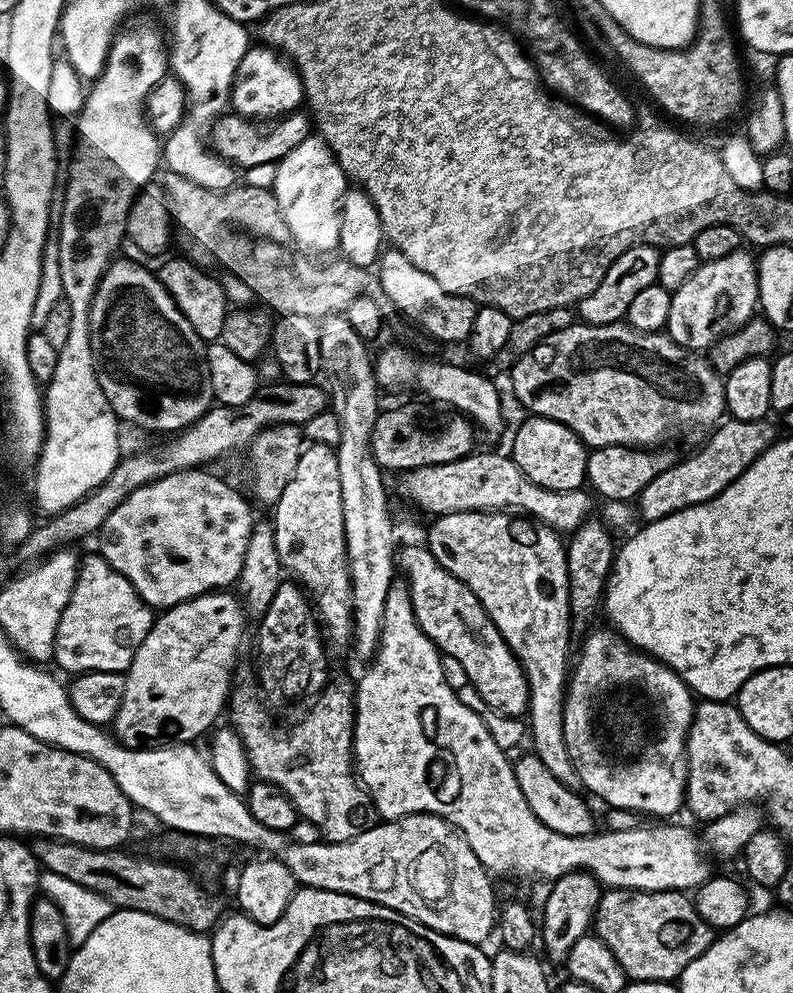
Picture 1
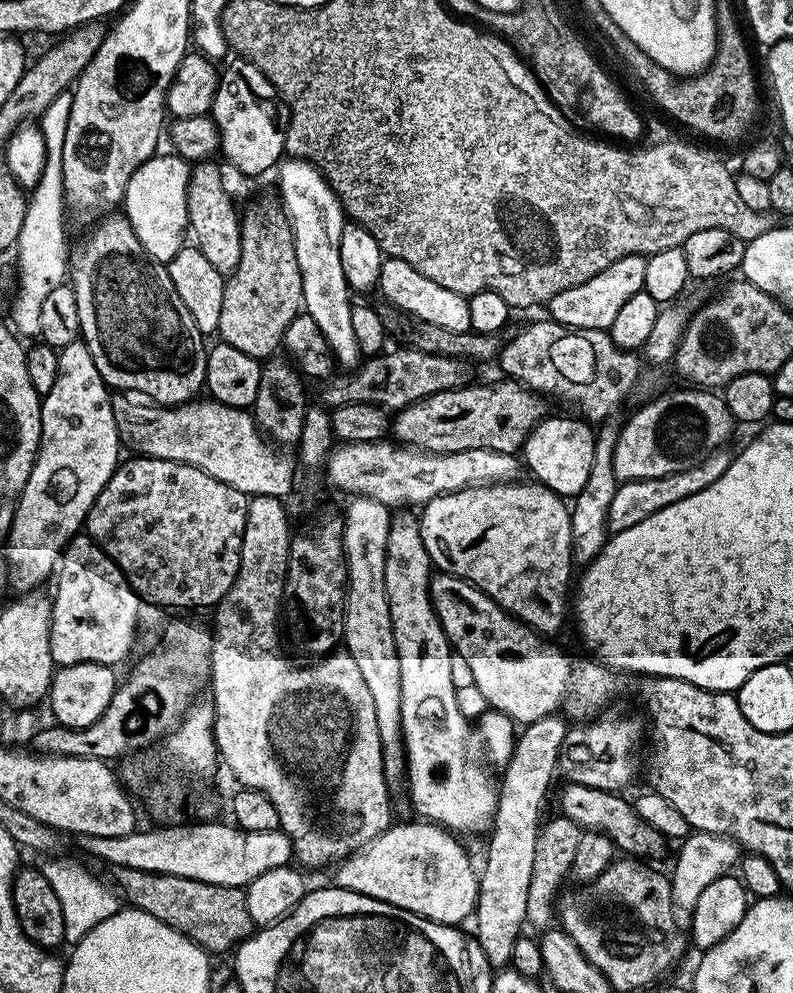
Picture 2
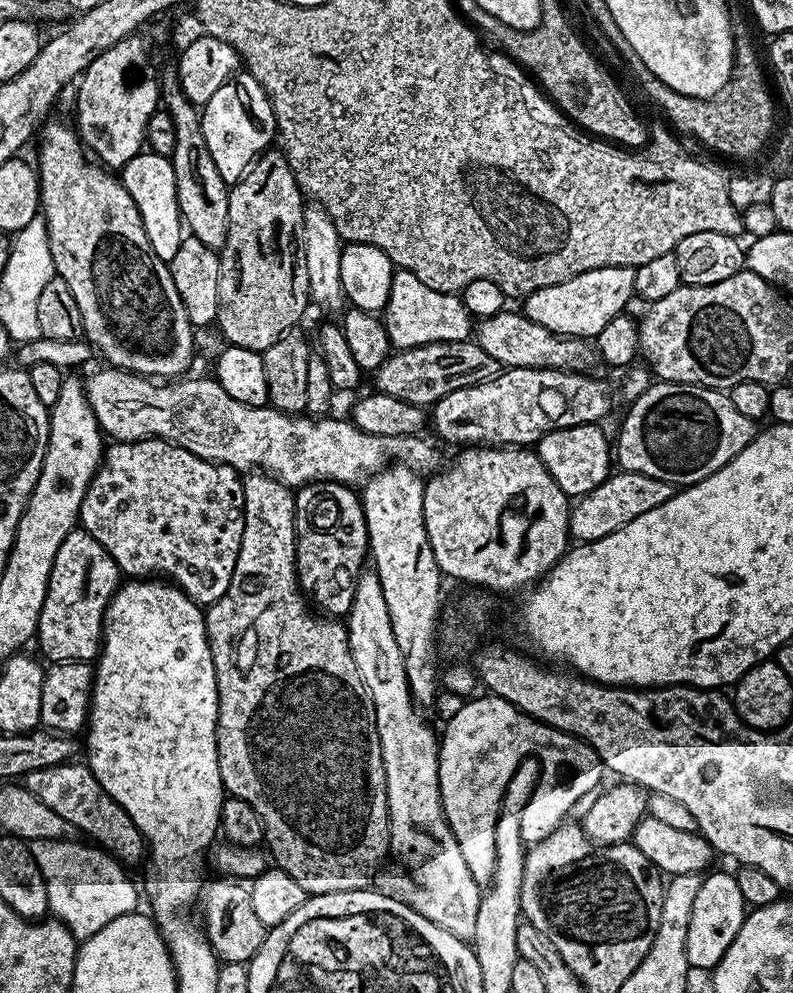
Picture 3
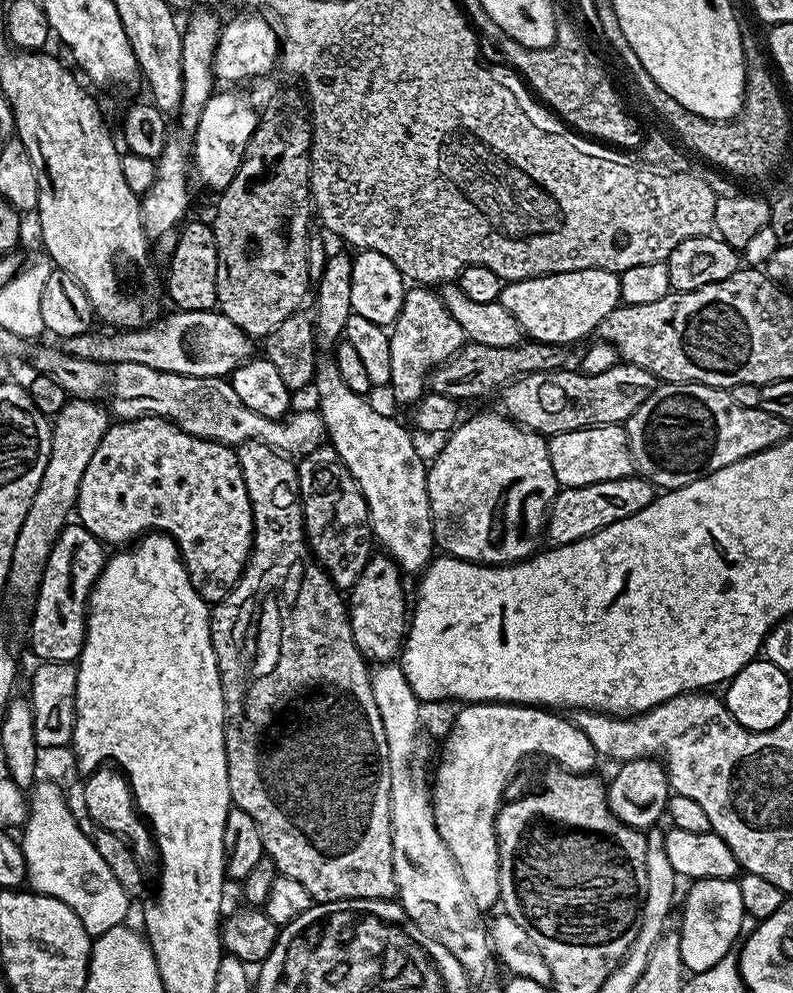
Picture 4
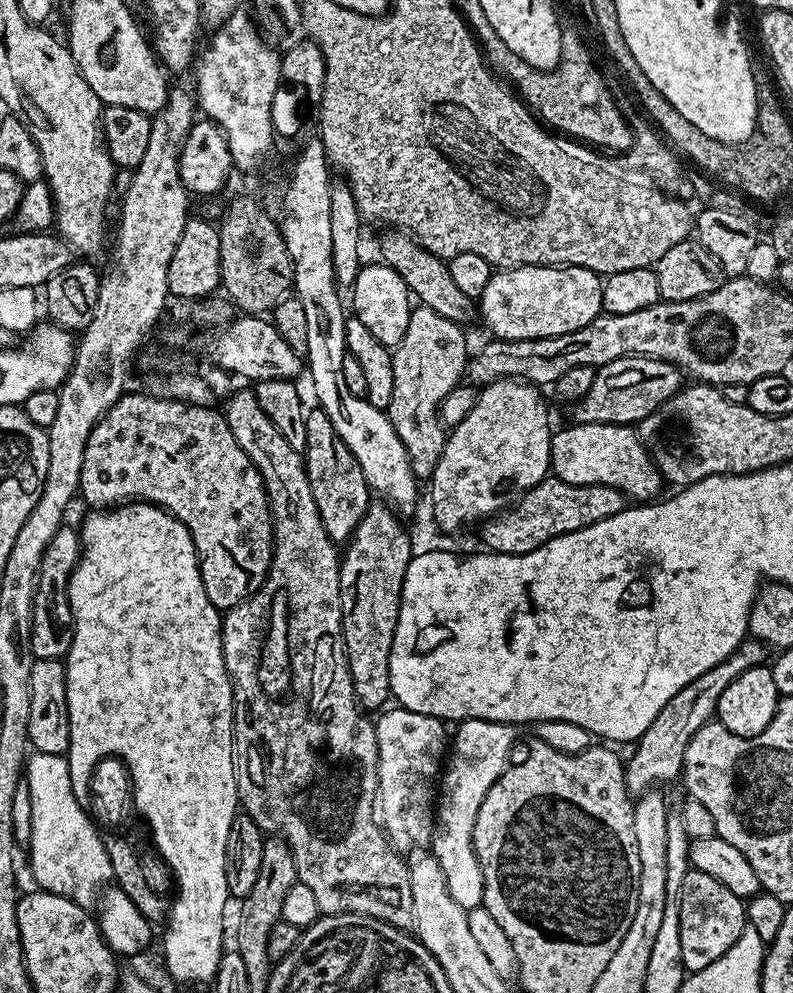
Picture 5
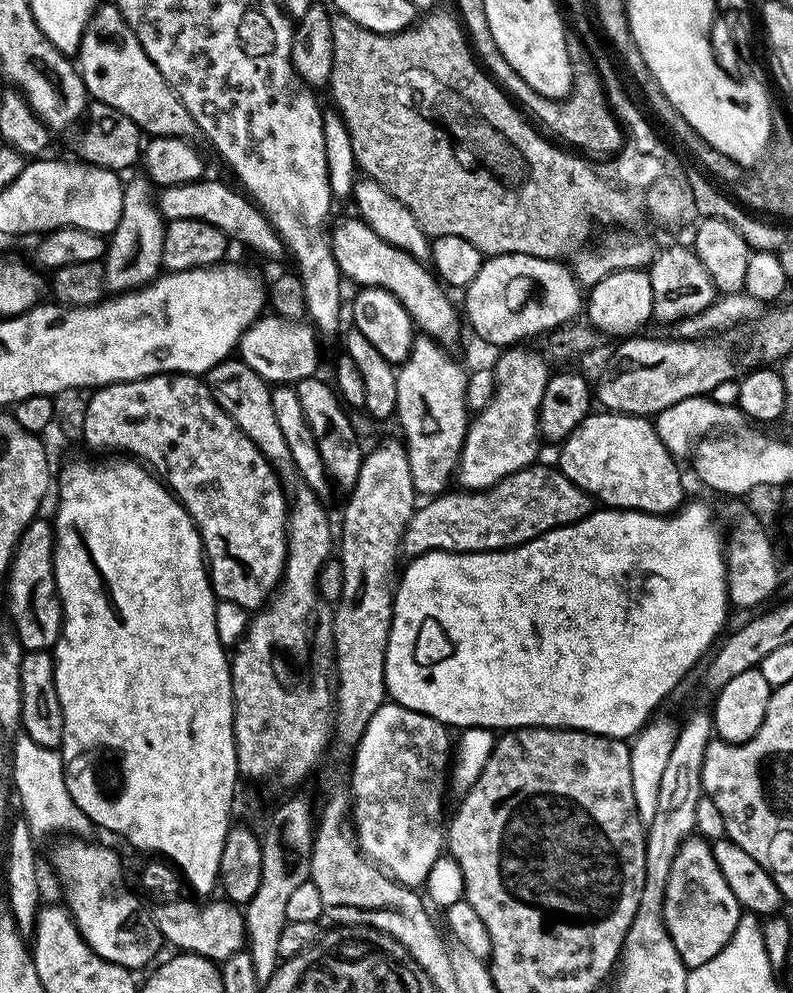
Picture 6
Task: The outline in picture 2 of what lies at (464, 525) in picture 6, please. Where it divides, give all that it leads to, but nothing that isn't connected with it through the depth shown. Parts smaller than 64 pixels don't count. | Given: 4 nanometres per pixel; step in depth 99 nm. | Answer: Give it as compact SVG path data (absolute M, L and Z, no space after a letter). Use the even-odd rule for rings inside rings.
M721 450L710 453L702 462L678 474L666 474L662 478L623 481L617 487L614 502L608 511L609 533L615 534L622 530L630 530L630 526L638 526L638 522L650 518L650 514L658 514L658 510L666 510L666 506L674 506L674 502L682 502L682 498L690 498L690 494L698 494L698 490L706 490L710 482L718 482L718 478L726 474L732 458L731 451Z

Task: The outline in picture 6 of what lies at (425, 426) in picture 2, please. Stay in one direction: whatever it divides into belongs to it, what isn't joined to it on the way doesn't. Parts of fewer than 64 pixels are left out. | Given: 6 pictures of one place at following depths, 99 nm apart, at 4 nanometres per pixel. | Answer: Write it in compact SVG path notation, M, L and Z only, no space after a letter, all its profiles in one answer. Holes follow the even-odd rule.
M636 334L631 338L624 338L619 341L620 344L616 348L616 357L612 360L612 365L605 370L600 376L600 381L595 381L594 384L594 396L598 401L601 409L609 412L622 412L626 416L643 416L645 418L655 417L656 413L666 410L670 406L674 406L678 402L682 402L686 398L694 398L695 396L709 395L714 386L718 386L718 382L726 382L727 380L737 379L738 373L736 373L736 352L728 344L723 344L723 339L720 338L701 338L699 340L682 340L679 338L671 338L672 340L654 340L650 336L644 336L645 334Z

